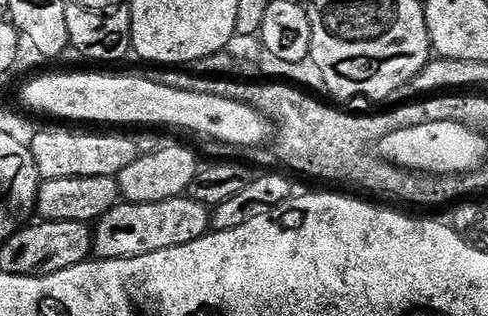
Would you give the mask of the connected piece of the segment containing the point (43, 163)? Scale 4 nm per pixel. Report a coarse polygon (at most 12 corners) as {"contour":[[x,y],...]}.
{"contour":[[46,129],[28,144],[43,179],[113,177],[140,155],[118,131]]}

